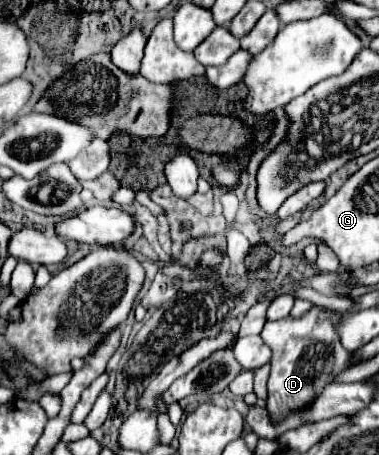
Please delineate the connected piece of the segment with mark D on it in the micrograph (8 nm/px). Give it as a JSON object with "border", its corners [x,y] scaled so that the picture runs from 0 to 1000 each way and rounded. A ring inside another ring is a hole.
{"border":[[[842,675],[821,679],[794,701],[752,697],[731,705],[704,705],[689,727],[689,745],[720,771],[720,833],[710,833],[704,873],[704,903],[720,930],[747,921],[747,912],[763,912],[768,903],[794,903],[799,895],[815,895],[821,877],[831,877],[831,868],[842,868],[852,851],[884,837],[884,758],[900,754],[868,701],[836,710],[836,688]]]}

